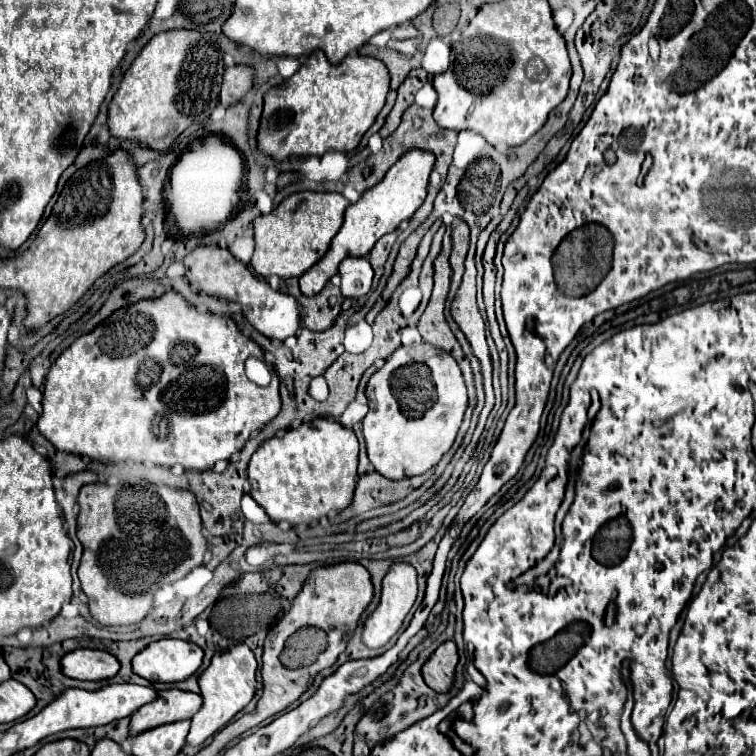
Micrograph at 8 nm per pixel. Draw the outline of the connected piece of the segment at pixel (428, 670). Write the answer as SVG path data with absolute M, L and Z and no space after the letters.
M445 641L435 649L435 653L423 665L423 679L425 683L439 693L449 691L455 675L455 665L459 661L457 647L453 641Z

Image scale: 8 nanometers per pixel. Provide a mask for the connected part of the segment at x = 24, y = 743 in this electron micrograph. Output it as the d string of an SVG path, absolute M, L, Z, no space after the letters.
M107 685L99 691L83 691L83 689L67 689L57 699L53 699L43 711L39 711L35 717L19 721L13 731L19 733L17 751L23 751L27 747L33 747L37 741L41 741L47 735L65 731L65 729L77 729L77 727L97 727L107 725L111 721L123 719L133 715L139 707L153 701L157 697L155 689L139 687L139 685Z

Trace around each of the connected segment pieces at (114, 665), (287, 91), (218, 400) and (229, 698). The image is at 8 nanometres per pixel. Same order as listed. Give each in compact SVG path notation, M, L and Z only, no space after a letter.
M77 649L67 653L61 659L61 669L67 677L85 679L85 681L101 681L111 679L119 671L119 661L99 649Z
M313 51L309 57L305 57L301 69L281 85L273 87L265 95L265 109L263 109L263 121L259 127L259 149L265 155L271 155L273 159L281 161L287 157L309 157L309 155L323 155L327 149L349 153L353 151L365 131L375 123L379 111L385 105L385 97L389 91L389 71L383 61L377 61L373 57L363 55L347 55L341 63L333 65L327 61L325 53Z
M167 291L157 299L141 299L137 303L131 303L127 307L117 309L111 313L101 325L97 325L91 333L81 335L77 341L67 347L57 361L51 365L47 377L45 377L45 389L43 389L43 413L37 421L37 427L43 437L47 437L59 451L73 453L73 455L87 455L89 459L109 459L109 461L151 461L155 465L181 465L185 469L197 469L205 471L211 469L217 461L229 459L233 453L237 453L245 441L251 437L253 431L263 429L269 421L277 417L281 411L281 397L279 397L279 377L275 371L271 371L271 383L267 387L259 387L251 383L245 375L245 361L249 357L263 359L263 349L249 337L245 337L235 321L231 317L215 315L215 313L199 313L191 303L185 301L185 297L177 291Z
M235 645L233 649L225 653L217 653L211 659L211 665L201 673L199 677L199 687L201 687L201 697L203 705L197 715L191 719L191 731L187 735L189 745L203 745L209 737L219 733L223 727L231 723L231 719L247 707L247 703L253 699L257 691L257 681L255 681L255 657L247 645Z

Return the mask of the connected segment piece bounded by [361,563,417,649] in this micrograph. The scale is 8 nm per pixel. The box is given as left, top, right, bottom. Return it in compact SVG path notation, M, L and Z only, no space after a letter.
M393 563L389 567L389 571L385 573L385 577L383 577L381 601L375 607L375 611L363 623L361 641L369 649L379 649L379 647L387 645L387 641L401 629L405 615L409 613L409 609L415 603L415 597L417 597L417 571L415 571L415 567L409 565L409 563Z

